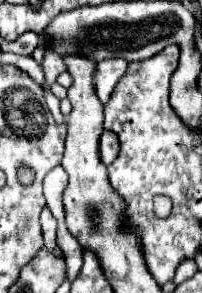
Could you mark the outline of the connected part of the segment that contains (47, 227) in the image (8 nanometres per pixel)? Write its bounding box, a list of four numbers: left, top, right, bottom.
[40,208,64,260]

